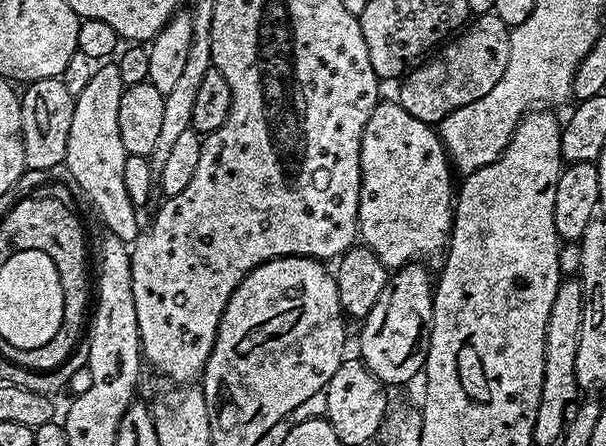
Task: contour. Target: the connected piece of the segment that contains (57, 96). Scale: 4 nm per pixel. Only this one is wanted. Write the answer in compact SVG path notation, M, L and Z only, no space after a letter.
M63 77L43 78L27 83L20 99L22 136L24 137L24 165L27 169L52 168L64 162L70 140L70 120L74 120L76 99L66 92Z

